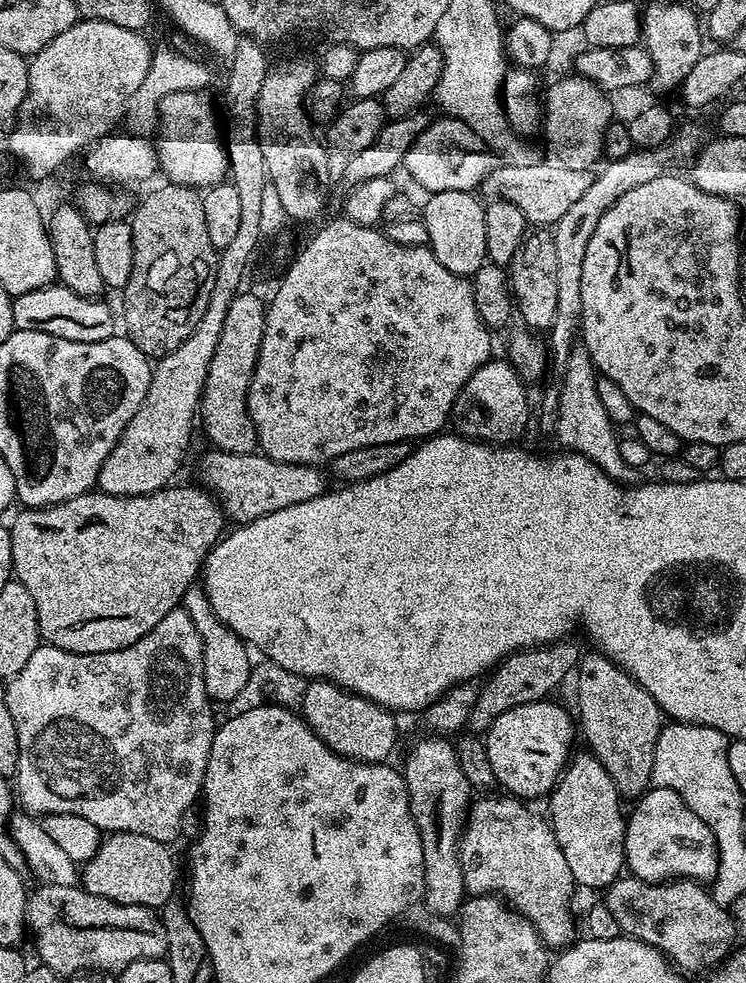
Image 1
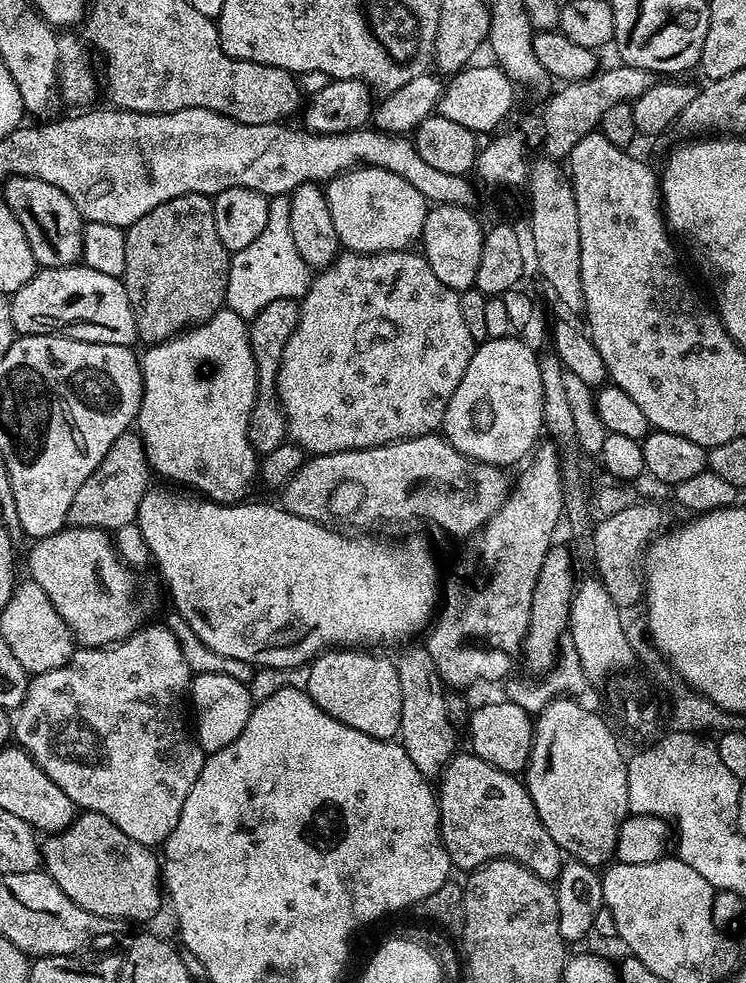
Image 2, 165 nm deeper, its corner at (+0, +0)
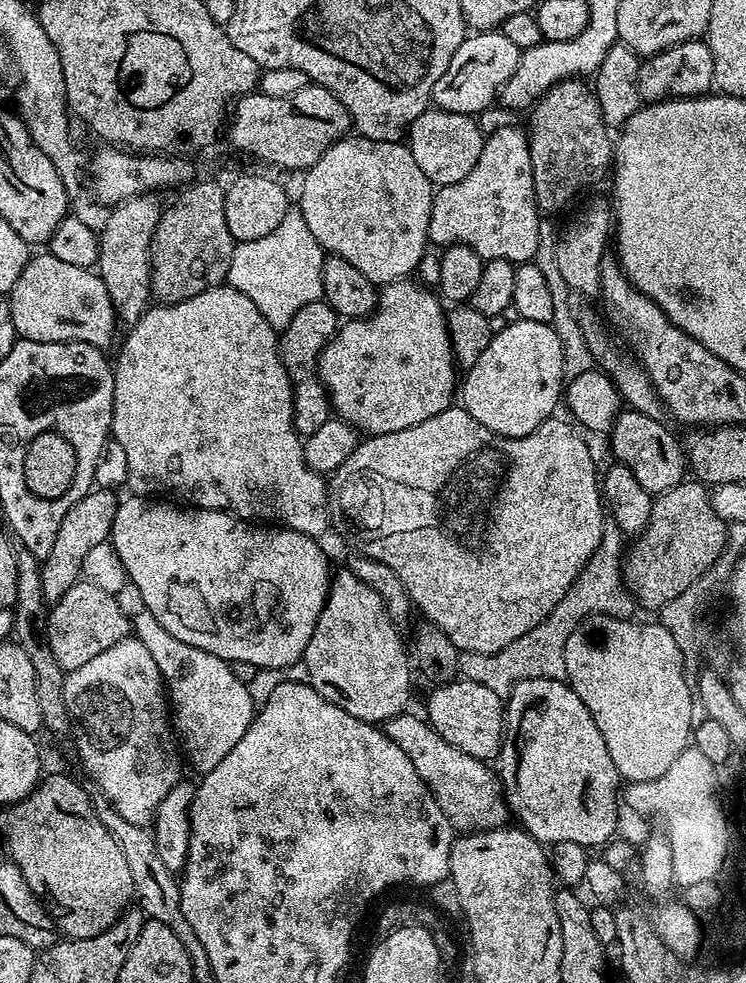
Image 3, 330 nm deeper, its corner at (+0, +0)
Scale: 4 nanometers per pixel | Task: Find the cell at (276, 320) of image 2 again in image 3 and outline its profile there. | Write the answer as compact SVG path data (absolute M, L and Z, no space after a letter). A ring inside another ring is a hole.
M315 300L310 306L302 306L294 318L279 333L278 343L282 366L286 366L286 374L292 383L292 424L301 438L314 434L333 415L332 401L320 381L318 361L320 352L332 341L338 327L336 311L326 301Z

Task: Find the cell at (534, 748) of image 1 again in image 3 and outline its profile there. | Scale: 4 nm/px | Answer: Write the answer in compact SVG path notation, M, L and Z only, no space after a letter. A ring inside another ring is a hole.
M463 678L441 683L428 696L426 719L433 730L450 746L478 758L492 762L499 757L500 744L504 740L504 705L505 701L494 694L487 686Z

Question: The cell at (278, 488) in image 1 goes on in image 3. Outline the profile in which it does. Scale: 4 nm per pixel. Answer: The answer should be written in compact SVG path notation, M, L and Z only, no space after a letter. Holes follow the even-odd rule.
M453 406L442 410L442 414L434 414L434 418L426 418L426 422L418 422L418 426L410 426L394 434L361 439L354 454L350 454L350 458L346 458L346 462L342 462L342 466L338 466L338 470L331 473L327 481L331 519L352 528L352 548L357 553L390 566L402 580L415 611L421 612L419 615L423 619L438 626L438 630L442 630L442 634L446 634L461 652L489 656L510 646L514 638L522 638L526 630L538 626L538 622L545 620L554 610L554 606L562 602L566 590L570 590L594 550L598 550L598 542L602 542L606 505L602 499L598 472L596 476L598 464L592 460L583 435L567 419L556 419L544 420L536 430L525 437L504 437L475 421L463 406Z

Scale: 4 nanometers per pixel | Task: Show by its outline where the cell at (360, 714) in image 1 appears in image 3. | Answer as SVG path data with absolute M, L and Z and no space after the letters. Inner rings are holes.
M341 570L337 576L335 573L328 585L324 609L314 626L314 634L310 634L310 642L302 657L309 671L307 683L312 685L315 692L322 694L326 702L334 702L334 706L367 724L380 726L385 720L401 715L407 709L404 707L412 692L414 668L410 663L405 639L403 642L400 638L400 631L387 614L382 598L370 586L347 570Z

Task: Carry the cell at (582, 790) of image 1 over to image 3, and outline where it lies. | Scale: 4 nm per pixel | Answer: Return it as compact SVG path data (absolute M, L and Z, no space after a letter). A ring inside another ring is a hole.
M530 678L512 687L504 705L504 740L500 744L499 764L498 775L511 815L517 816L519 827L541 844L576 842L584 849L593 850L617 835L616 795L622 792L620 774L590 710L569 683Z

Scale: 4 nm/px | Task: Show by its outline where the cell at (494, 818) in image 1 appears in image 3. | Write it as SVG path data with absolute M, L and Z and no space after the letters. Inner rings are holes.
M401 714L385 720L382 730L392 739L394 746L399 746L406 753L406 758L410 758L410 763L413 764L414 770L418 770L422 782L426 782L426 786L434 794L436 801L442 806L442 814L446 814L446 818L452 823L453 829L457 833L467 834L477 830L505 827L507 820L504 819L509 819L510 809L504 798L499 775L493 769L491 772L488 769L491 767L485 761L478 758L470 758L470 754L462 754L462 750L450 746L446 742L446 738L442 738L433 730L427 719L420 717L419 720L416 716L408 715Z

